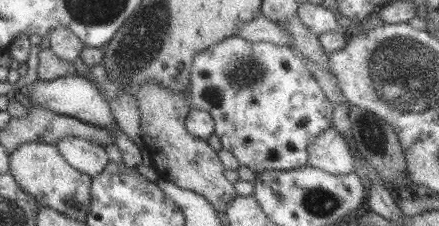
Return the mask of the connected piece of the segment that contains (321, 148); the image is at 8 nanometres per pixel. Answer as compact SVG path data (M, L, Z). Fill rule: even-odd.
M329 128L323 134L313 137L306 147L309 165L329 174L344 175L356 172L356 160L350 145L335 128Z

